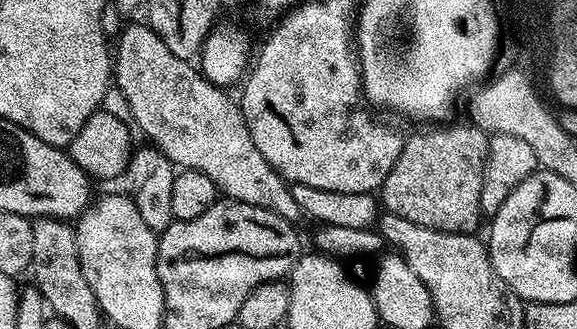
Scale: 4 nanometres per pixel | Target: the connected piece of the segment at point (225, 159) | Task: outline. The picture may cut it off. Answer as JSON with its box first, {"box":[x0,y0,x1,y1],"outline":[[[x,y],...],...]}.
{"box":[114,23,301,226],"outline":[[[147,23],[132,24],[117,38],[116,48],[114,44],[114,84],[122,90],[122,94],[126,94],[126,102],[130,102],[135,127],[141,128],[152,139],[149,141],[154,147],[173,165],[206,174],[221,197],[246,202],[250,206],[262,206],[262,210],[278,214],[293,226],[301,223],[298,202],[294,202],[289,181],[278,175],[266,158],[258,154],[258,146],[254,146],[254,138],[250,138],[239,103],[233,97],[231,100],[225,89],[211,84],[195,63],[170,54],[170,50],[166,50],[166,42],[162,42]]]}

